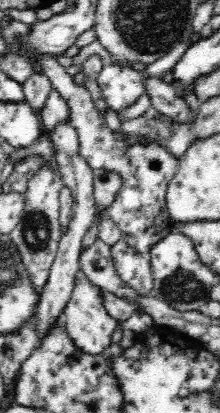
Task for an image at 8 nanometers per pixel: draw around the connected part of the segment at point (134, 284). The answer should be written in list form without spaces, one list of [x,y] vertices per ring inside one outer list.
[[[120,239],[112,249],[112,260],[120,278],[128,284],[140,298],[151,296],[154,277],[151,271],[149,253],[138,252]]]

